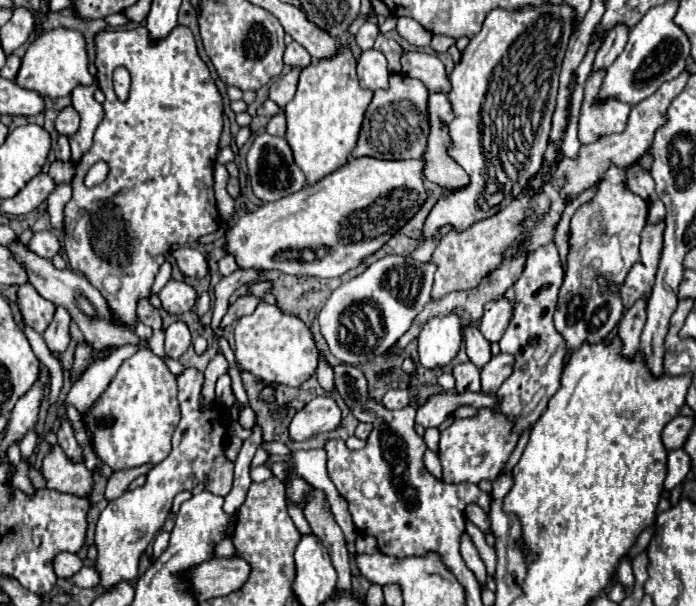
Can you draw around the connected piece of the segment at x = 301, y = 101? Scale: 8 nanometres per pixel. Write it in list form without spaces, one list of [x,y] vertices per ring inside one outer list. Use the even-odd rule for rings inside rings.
[[[342,46],[332,60],[320,60],[316,66],[310,64],[302,70],[296,96],[286,104],[284,114],[288,120],[286,142],[308,186],[350,160],[370,100],[372,92],[364,92],[364,88],[358,86],[356,60],[346,46]]]

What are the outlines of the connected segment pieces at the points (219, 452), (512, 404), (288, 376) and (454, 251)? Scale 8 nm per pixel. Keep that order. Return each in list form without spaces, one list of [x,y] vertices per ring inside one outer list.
[[[186,368],[178,376],[178,402],[182,408],[182,420],[172,438],[172,452],[146,474],[148,480],[144,486],[124,492],[120,498],[108,502],[98,518],[94,534],[98,558],[94,568],[100,574],[100,590],[112,590],[118,582],[132,582],[138,576],[138,558],[160,532],[178,492],[192,490],[200,482],[206,482],[206,490],[220,496],[226,496],[232,488],[232,462],[224,458],[228,416],[226,410],[218,406],[210,408],[208,412],[200,412],[200,388],[203,381],[203,373],[194,368]]]
[[[552,242],[528,256],[522,276],[512,288],[506,290],[506,296],[514,302],[514,316],[500,340],[500,350],[512,352],[512,356],[516,356],[516,368],[512,376],[498,388],[500,404],[494,410],[514,420],[514,432],[518,434],[522,434],[540,418],[548,400],[560,388],[560,374],[564,370],[564,358],[568,350],[564,348],[564,340],[560,340],[560,334],[554,328],[552,316],[562,280],[564,272],[560,266],[560,256],[556,244]]]
[[[260,304],[250,316],[242,316],[236,322],[234,354],[240,368],[268,382],[280,382],[286,386],[300,386],[318,366],[318,352],[308,326],[300,318],[284,314],[272,304]]]
[[[524,188],[520,192],[520,196],[516,200],[512,200],[512,204],[508,204],[508,208],[502,208],[496,216],[480,220],[480,222],[468,226],[466,230],[448,232],[432,254],[432,262],[438,266],[436,276],[434,276],[432,298],[436,300],[440,296],[446,296],[448,292],[454,292],[460,288],[474,288],[476,284],[480,284],[480,280],[488,272],[492,272],[494,268],[500,266],[500,252],[512,240],[520,240],[520,236],[524,232],[522,220],[526,216],[534,216],[534,214],[540,214],[546,210],[548,210],[548,196],[544,196],[540,192],[528,192],[528,188]]]

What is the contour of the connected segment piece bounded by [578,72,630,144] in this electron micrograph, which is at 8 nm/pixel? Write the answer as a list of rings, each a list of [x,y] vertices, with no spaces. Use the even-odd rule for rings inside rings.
[[[596,72],[596,76],[588,76],[584,104],[580,112],[578,138],[582,144],[592,144],[608,134],[624,132],[630,106],[620,104],[616,100],[608,100],[608,104],[592,104],[596,98],[596,88],[600,88],[600,80],[604,80],[604,72]]]

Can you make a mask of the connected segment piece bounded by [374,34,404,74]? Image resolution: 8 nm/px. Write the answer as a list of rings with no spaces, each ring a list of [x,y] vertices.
[[[380,34],[380,36],[376,38],[374,48],[380,50],[380,52],[386,56],[386,60],[388,60],[388,70],[390,70],[392,74],[400,72],[400,56],[402,56],[404,50],[402,50],[402,46],[400,46],[398,42],[394,42],[394,40],[386,38],[384,34]]]

